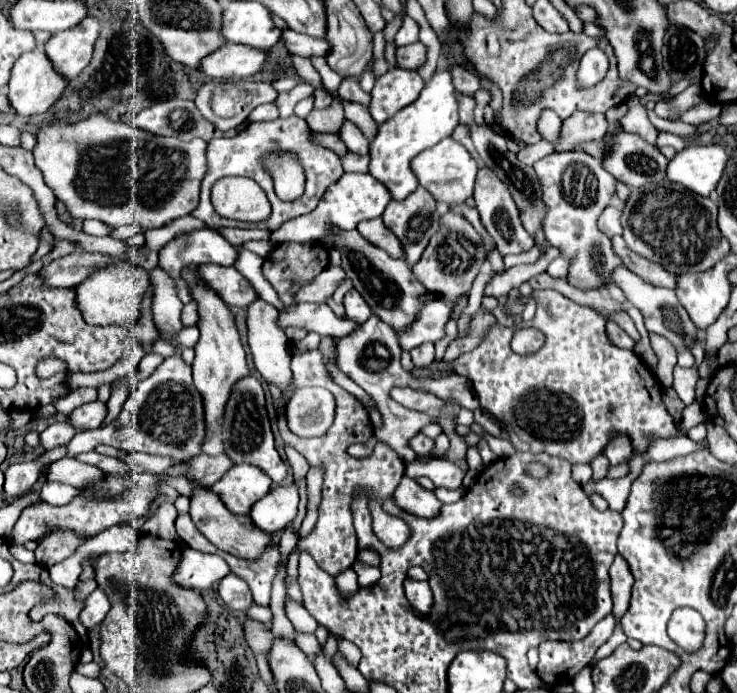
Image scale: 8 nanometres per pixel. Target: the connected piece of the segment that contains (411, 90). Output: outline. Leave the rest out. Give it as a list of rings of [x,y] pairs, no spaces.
[[[402,68],[388,70],[376,80],[370,92],[372,100],[370,100],[368,112],[372,120],[376,124],[386,122],[398,110],[414,102],[422,88],[424,88],[424,82],[414,70],[402,70]]]

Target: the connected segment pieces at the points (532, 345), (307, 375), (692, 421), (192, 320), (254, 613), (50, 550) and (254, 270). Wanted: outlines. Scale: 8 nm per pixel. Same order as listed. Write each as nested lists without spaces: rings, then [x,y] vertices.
[[[532,328],[516,332],[512,338],[512,350],[518,354],[536,352],[536,350],[540,350],[542,344],[544,344],[544,334],[540,334],[538,330],[532,330]]]
[[[318,350],[300,352],[300,354],[292,356],[292,382],[282,392],[282,402],[287,405],[294,392],[304,386],[322,386],[322,388],[330,390],[336,398],[336,416],[334,416],[334,424],[320,438],[300,438],[288,428],[286,413],[280,412],[276,416],[282,440],[288,446],[292,446],[294,450],[298,450],[308,460],[310,466],[322,466],[322,470],[324,470],[322,504],[318,510],[318,522],[308,536],[298,540],[296,550],[298,550],[298,554],[308,552],[324,572],[338,574],[340,570],[350,568],[358,554],[358,540],[356,540],[354,516],[352,516],[354,492],[366,490],[372,500],[372,508],[376,508],[393,495],[396,486],[400,484],[400,480],[404,476],[406,466],[404,466],[404,460],[386,442],[380,442],[380,440],[376,442],[376,448],[369,458],[354,458],[346,452],[346,448],[350,444],[374,438],[374,428],[372,428],[372,422],[370,422],[366,410],[356,402],[356,398],[352,394],[348,394],[346,390],[342,390],[336,382],[332,382],[332,378],[328,378],[324,364],[322,364],[322,354]]]
[[[694,402],[694,404],[686,406],[684,412],[682,412],[682,428],[684,430],[690,430],[692,426],[696,426],[700,422],[706,422],[706,420],[708,420],[708,416],[706,416],[706,410],[700,402]]]
[[[188,302],[188,304],[182,308],[182,322],[184,322],[184,326],[196,326],[198,320],[200,320],[198,304],[196,304],[196,302]]]
[[[252,604],[252,606],[250,606],[248,614],[250,614],[254,620],[264,622],[264,624],[270,624],[270,618],[272,618],[270,608],[262,608],[262,606],[256,606],[256,604]]]
[[[52,530],[40,538],[36,548],[36,562],[40,566],[51,567],[72,556],[86,540],[88,538],[76,534],[74,530]]]
[[[238,248],[238,258],[234,262],[234,268],[244,276],[248,278],[248,282],[252,284],[252,288],[256,290],[256,294],[260,298],[264,298],[266,302],[274,304],[278,310],[284,308],[284,304],[278,300],[272,284],[266,280],[266,276],[262,274],[262,258],[246,248]]]

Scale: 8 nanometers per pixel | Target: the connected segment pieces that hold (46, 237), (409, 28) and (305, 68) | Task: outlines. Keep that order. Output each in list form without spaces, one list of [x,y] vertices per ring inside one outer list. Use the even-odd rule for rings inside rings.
[[[45,226],[43,230],[41,230],[39,247],[32,258],[32,262],[39,260],[46,255],[55,243],[54,235],[47,229],[48,228]]]
[[[404,16],[404,18],[402,18],[402,26],[400,26],[400,30],[396,32],[396,36],[394,36],[396,46],[414,44],[414,42],[418,40],[418,32],[420,32],[418,22],[416,22],[416,20],[412,20],[410,16]]]
[[[290,54],[290,57],[293,66],[296,68],[297,73],[302,79],[310,83],[315,89],[322,88],[327,91],[326,88],[323,86],[320,74],[313,67],[310,59],[303,58],[294,54]]]

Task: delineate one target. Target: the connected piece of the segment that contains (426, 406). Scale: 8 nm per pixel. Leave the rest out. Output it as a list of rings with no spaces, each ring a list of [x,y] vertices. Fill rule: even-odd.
[[[410,386],[392,388],[392,398],[404,408],[420,410],[420,412],[440,412],[440,408],[444,406],[444,400],[440,400],[438,396],[428,394],[426,390],[410,388]]]

